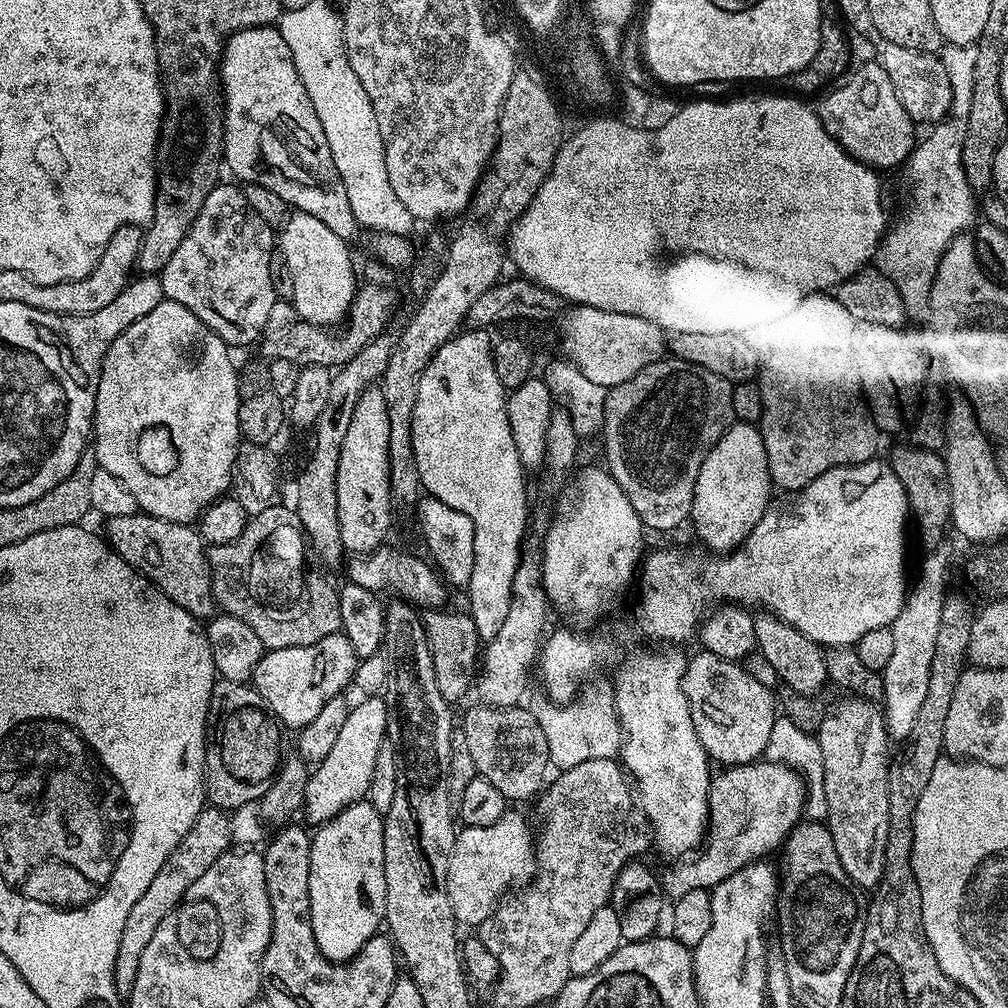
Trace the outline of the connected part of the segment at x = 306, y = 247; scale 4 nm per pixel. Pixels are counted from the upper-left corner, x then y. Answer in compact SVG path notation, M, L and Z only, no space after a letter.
M293 211L285 219L278 232L278 250L285 256L290 275L294 278L294 296L291 301L299 319L316 324L319 328L331 329L336 326L332 324L339 325L352 311L358 283L348 247L349 243L338 238L338 234L334 234L334 230L330 230L322 218Z

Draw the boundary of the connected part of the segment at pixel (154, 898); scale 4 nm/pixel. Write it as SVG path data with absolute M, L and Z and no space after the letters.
M206 806L194 818L194 826L190 826L186 838L170 850L170 858L162 862L162 867L158 869L158 874L154 874L150 886L146 886L142 898L130 906L130 914L126 917L126 926L122 926L122 938L118 941L118 956L114 962L114 980L116 981L116 990L121 994L127 994L132 991L134 978L138 974L138 962L142 962L142 954L146 951L146 946L150 943L150 938L154 938L158 926L162 926L162 918L178 906L182 894L222 858L224 852L229 851L231 843L229 813L219 808Z

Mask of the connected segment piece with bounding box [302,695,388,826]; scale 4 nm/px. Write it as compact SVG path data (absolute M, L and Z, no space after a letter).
M383 695L365 696L359 702L361 704L353 703L349 707L346 722L330 754L326 754L326 758L322 758L322 762L311 769L302 809L302 816L309 820L309 825L325 824L346 810L346 806L356 804L368 795L374 761L388 735L388 707L384 704Z

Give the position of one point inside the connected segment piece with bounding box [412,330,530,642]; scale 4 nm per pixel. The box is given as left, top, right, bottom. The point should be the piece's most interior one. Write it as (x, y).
(464, 449)

